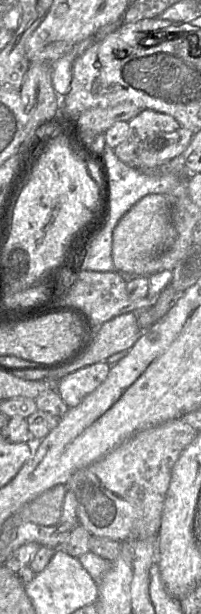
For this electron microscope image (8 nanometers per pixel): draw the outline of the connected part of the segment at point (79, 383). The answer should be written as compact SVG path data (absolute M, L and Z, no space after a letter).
M104 361L80 368L59 380L56 390L69 408L75 407L104 382L112 366Z

